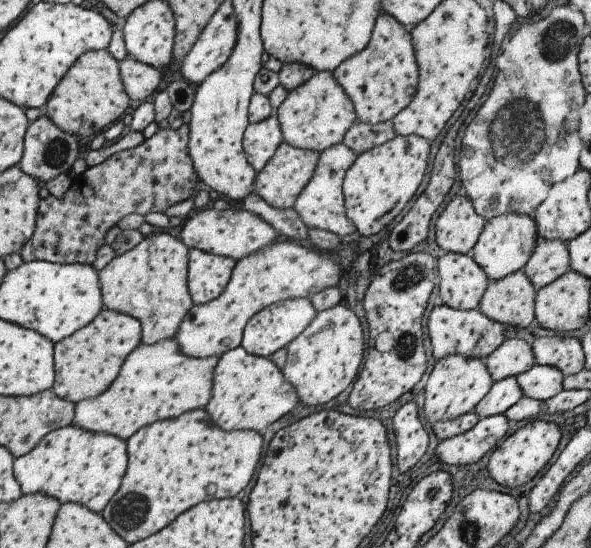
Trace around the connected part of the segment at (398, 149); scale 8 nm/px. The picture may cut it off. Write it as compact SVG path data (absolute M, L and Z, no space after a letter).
M418 135L395 136L392 140L356 156L344 177L342 193L346 216L358 234L370 236L381 233L419 190L431 154L430 142Z

